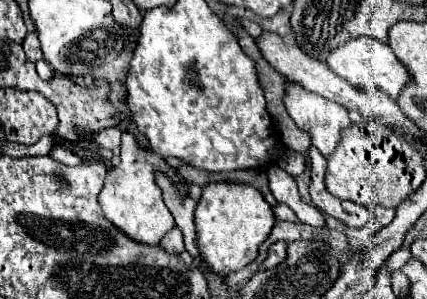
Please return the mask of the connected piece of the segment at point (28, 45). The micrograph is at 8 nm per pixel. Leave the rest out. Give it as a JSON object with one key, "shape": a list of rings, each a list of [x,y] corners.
{"shape":[[[35,30],[25,36],[25,40],[23,40],[23,50],[25,50],[25,54],[27,54],[27,58],[29,58],[31,62],[37,62],[37,60],[43,58],[43,52],[41,52],[41,46],[39,46],[37,32],[35,32]]]}

